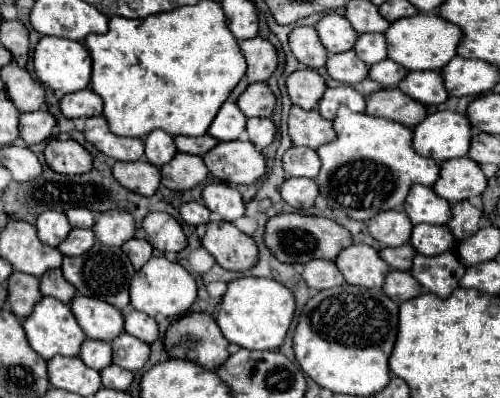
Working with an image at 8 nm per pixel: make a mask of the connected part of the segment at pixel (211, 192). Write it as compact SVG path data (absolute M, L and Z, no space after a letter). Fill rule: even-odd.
M211 183L203 189L203 199L205 205L221 215L223 221L235 221L245 213L245 203L243 197L237 189L229 187L227 183Z

